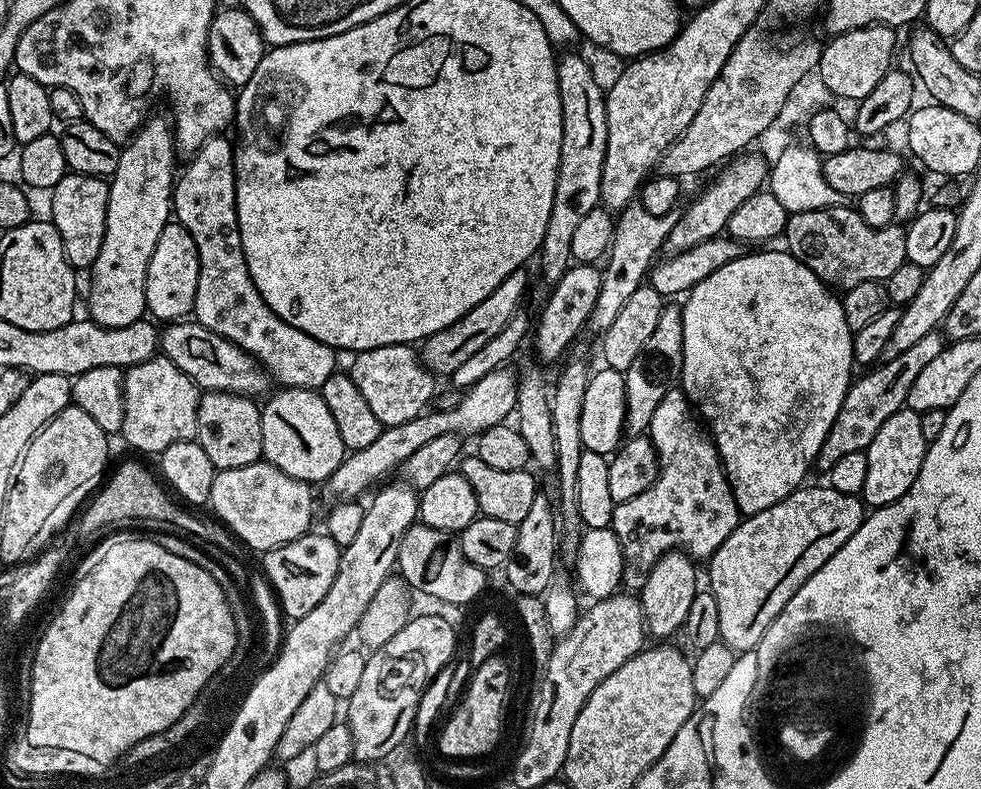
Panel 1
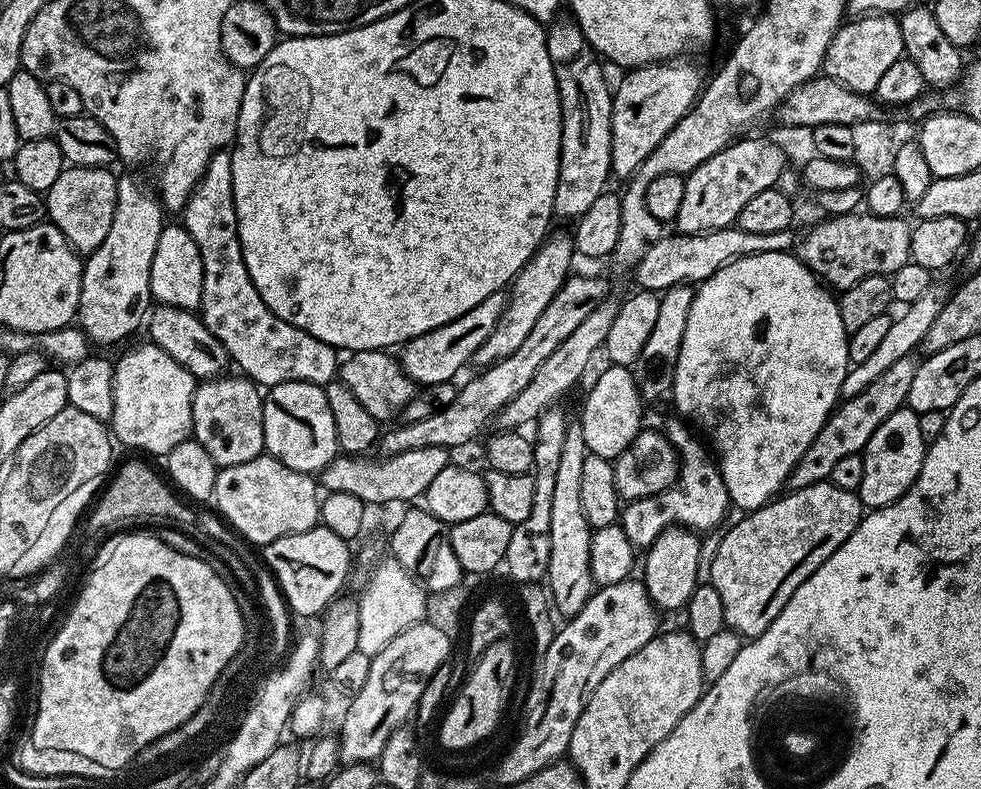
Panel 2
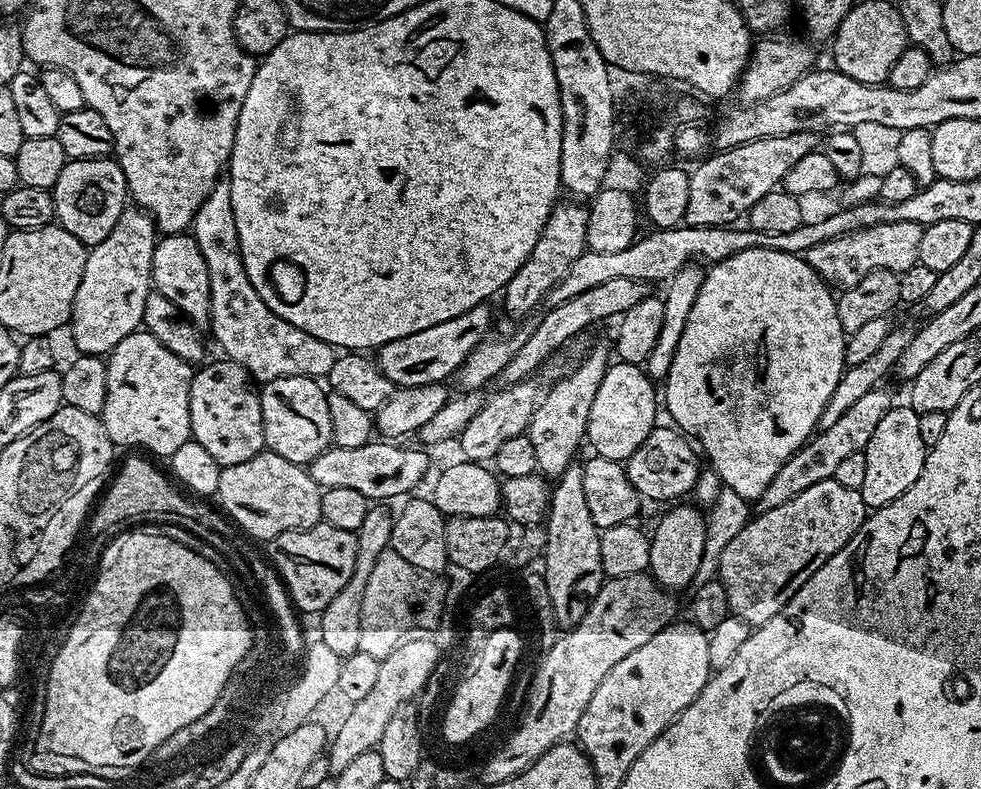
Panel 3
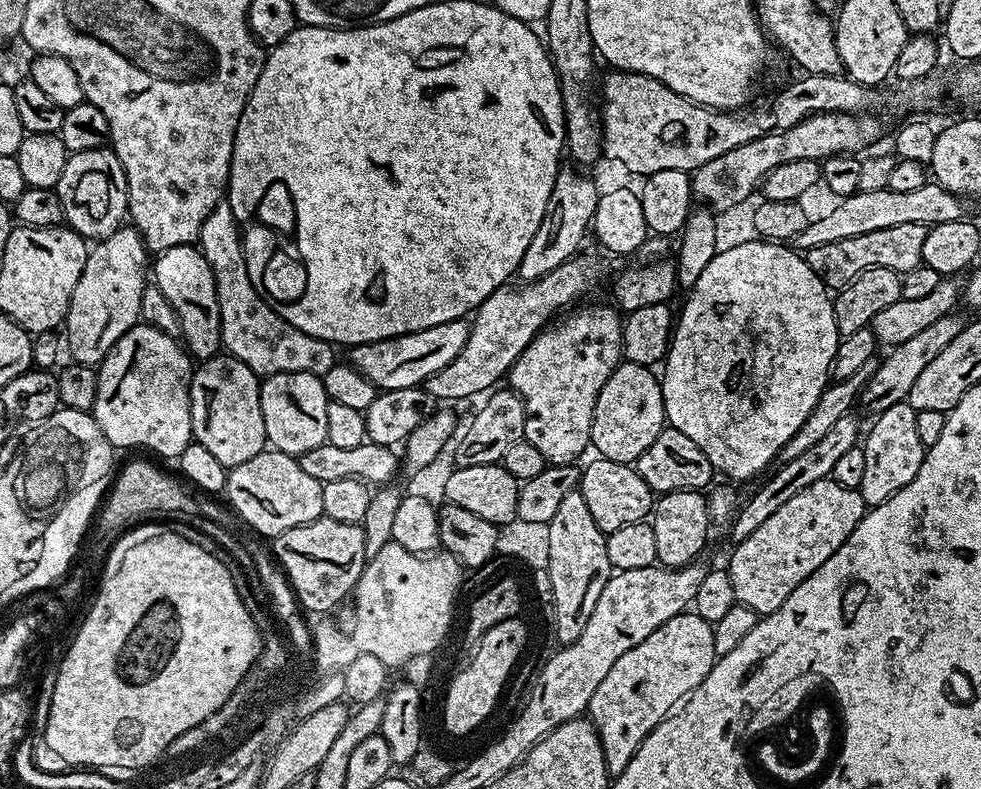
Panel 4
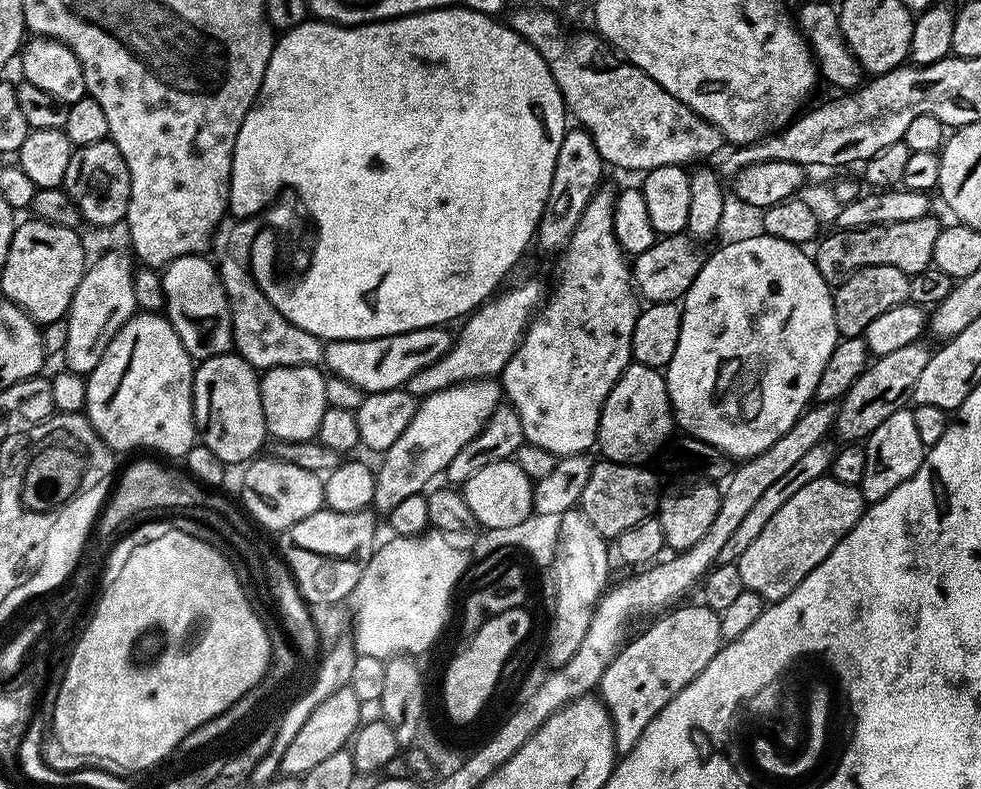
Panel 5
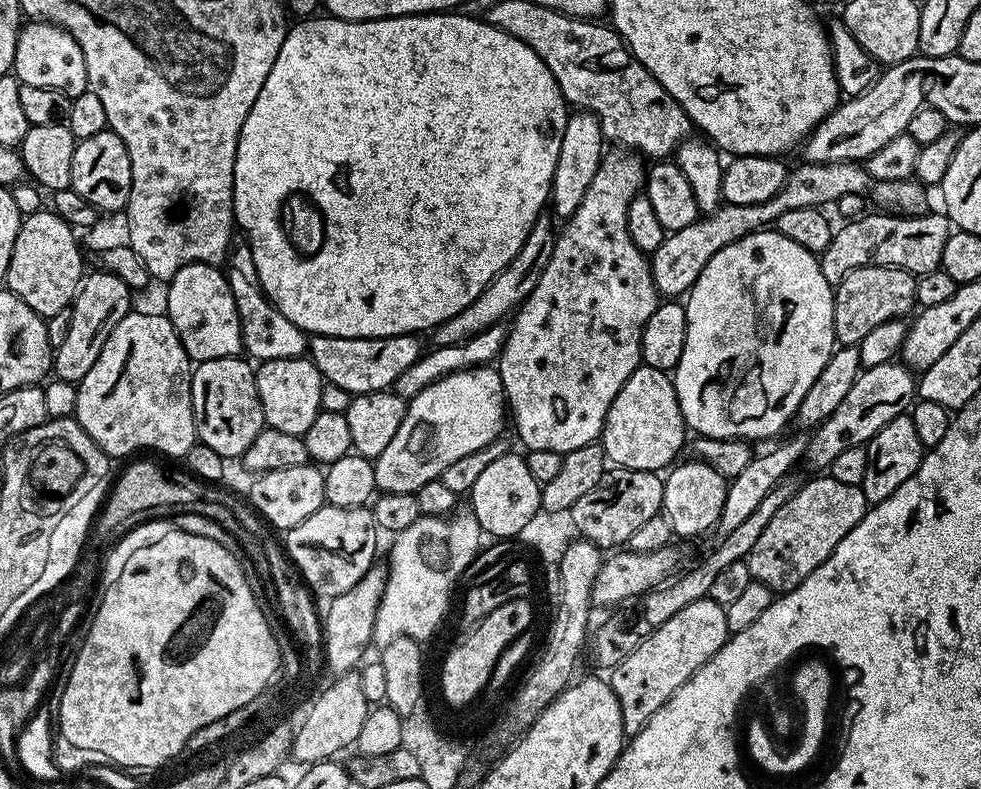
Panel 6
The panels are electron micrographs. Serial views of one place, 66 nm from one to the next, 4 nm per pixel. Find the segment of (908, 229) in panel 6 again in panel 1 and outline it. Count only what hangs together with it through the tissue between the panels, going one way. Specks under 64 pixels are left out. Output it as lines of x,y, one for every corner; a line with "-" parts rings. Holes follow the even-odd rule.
834,205
832,208
793,212
788,217
783,243
786,251
833,290
847,290
858,282
888,280
898,266
906,263
905,229
900,226
875,228
866,226
855,207

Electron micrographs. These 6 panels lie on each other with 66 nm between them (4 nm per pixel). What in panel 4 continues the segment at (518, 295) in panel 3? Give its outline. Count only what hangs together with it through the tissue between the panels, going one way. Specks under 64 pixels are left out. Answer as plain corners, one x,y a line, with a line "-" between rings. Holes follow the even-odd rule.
561,167
560,173
555,176
554,188
546,204
542,223
538,226
538,231
527,246
523,260
517,268
517,275
521,281
544,277
562,262
572,259
579,253
579,246
584,236
587,237
589,233
594,211
597,210
600,188
592,179
575,172
578,171
575,167
572,168

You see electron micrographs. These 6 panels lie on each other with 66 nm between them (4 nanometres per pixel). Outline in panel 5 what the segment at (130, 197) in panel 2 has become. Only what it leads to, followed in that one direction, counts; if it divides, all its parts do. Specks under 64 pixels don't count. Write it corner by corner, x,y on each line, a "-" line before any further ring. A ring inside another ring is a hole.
127,251
104,252
96,261
87,265
78,290
74,290
72,305
68,307
68,333
62,353
67,371
87,374
98,366
106,346
118,334
118,330
137,311
134,294
134,260

